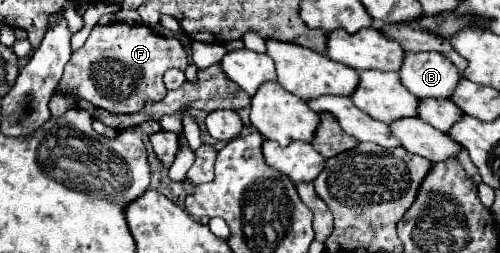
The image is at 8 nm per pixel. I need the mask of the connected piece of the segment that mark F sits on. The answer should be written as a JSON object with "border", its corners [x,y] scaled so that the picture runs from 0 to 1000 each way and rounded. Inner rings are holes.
{"border":[[[224,87],[184,111],[172,174],[144,213],[128,269],[120,348],[160,379],[224,451],[268,451],[292,403],[320,403],[332,379],[324,300],[336,269],[372,269],[376,221],[360,158],[308,134],[292,103]]]}

